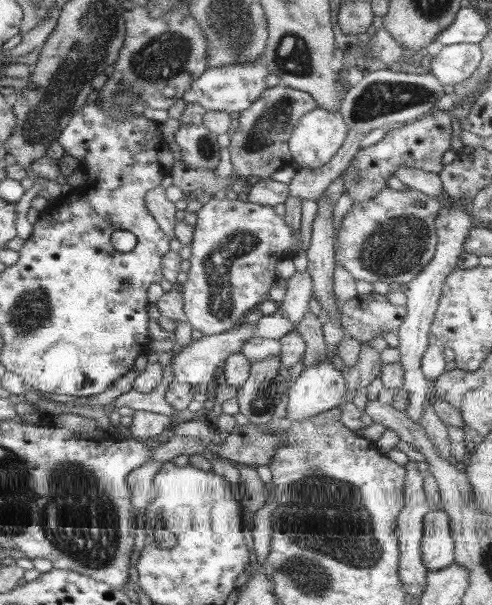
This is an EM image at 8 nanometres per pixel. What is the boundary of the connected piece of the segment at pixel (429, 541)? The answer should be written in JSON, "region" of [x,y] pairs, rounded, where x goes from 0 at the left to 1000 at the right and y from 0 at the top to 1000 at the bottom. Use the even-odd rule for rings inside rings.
{"region":[[[898,843],[866,846],[858,861],[854,904],[858,931],[870,945],[927,931],[915,858]]]}

